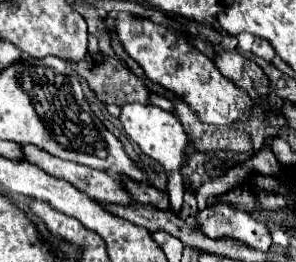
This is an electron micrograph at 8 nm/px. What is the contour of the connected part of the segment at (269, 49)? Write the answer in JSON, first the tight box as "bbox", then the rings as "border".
{"bbox":[251,38,275,62],"border":[[[255,38],[255,42],[253,42],[253,50],[251,50],[251,52],[257,54],[257,56],[261,56],[261,58],[267,60],[267,62],[271,62],[273,56],[275,56],[273,46],[271,46],[267,40],[263,40],[263,38]]]}

